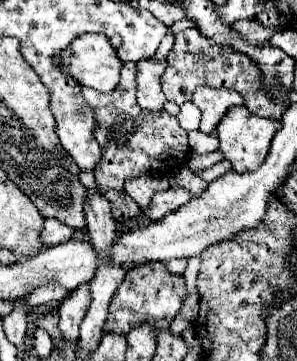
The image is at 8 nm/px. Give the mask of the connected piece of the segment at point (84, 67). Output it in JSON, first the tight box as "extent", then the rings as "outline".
{"extent":[58,35,122,91],"outline":[[[80,35],[76,41],[76,55],[60,55],[58,69],[84,87],[98,91],[112,91],[120,77],[122,61],[106,35]]]}

